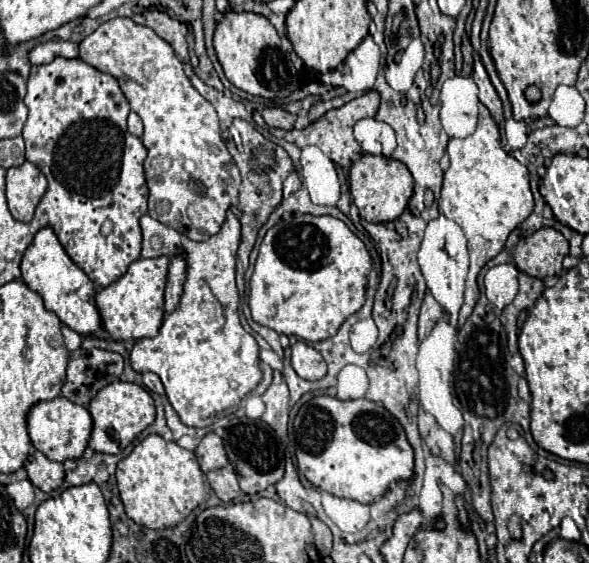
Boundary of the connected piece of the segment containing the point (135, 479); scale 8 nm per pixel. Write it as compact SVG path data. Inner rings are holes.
M149 434L133 448L127 458L117 464L117 486L127 516L135 524L151 530L177 526L209 498L195 454L175 442L163 440L157 434Z

